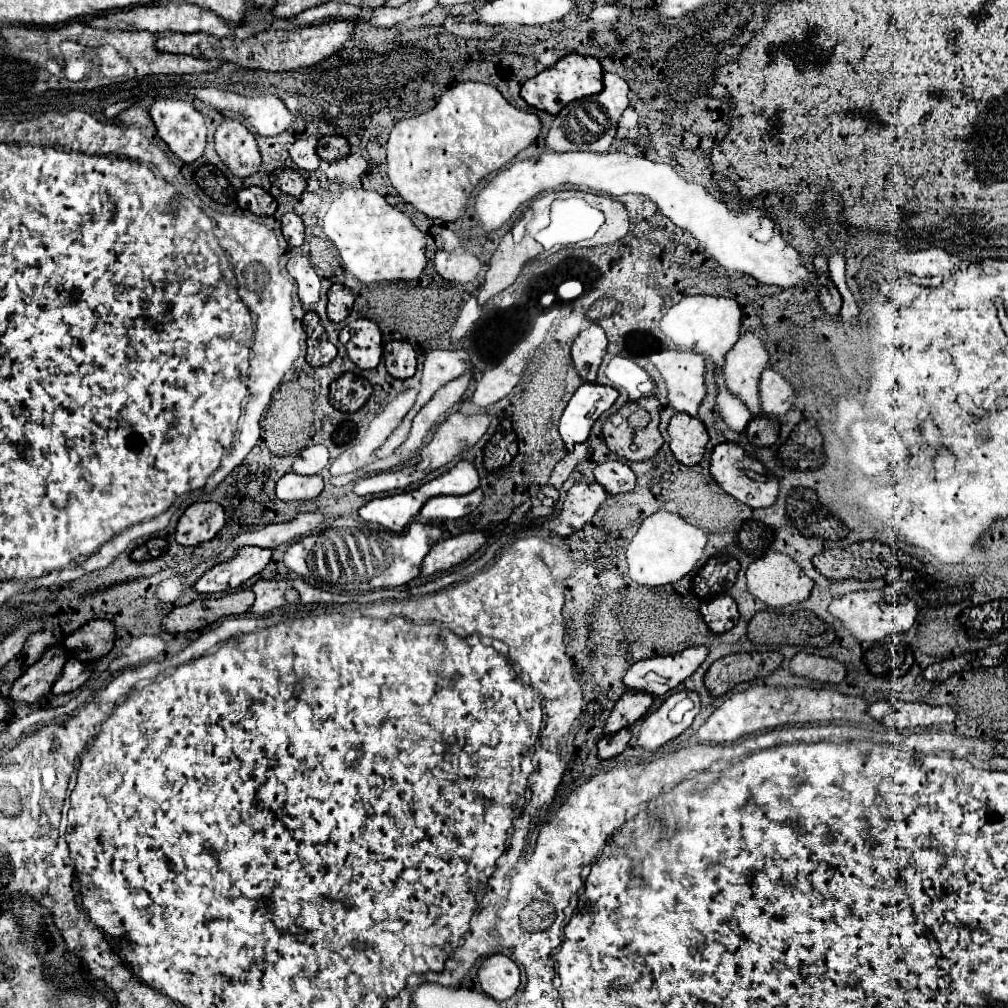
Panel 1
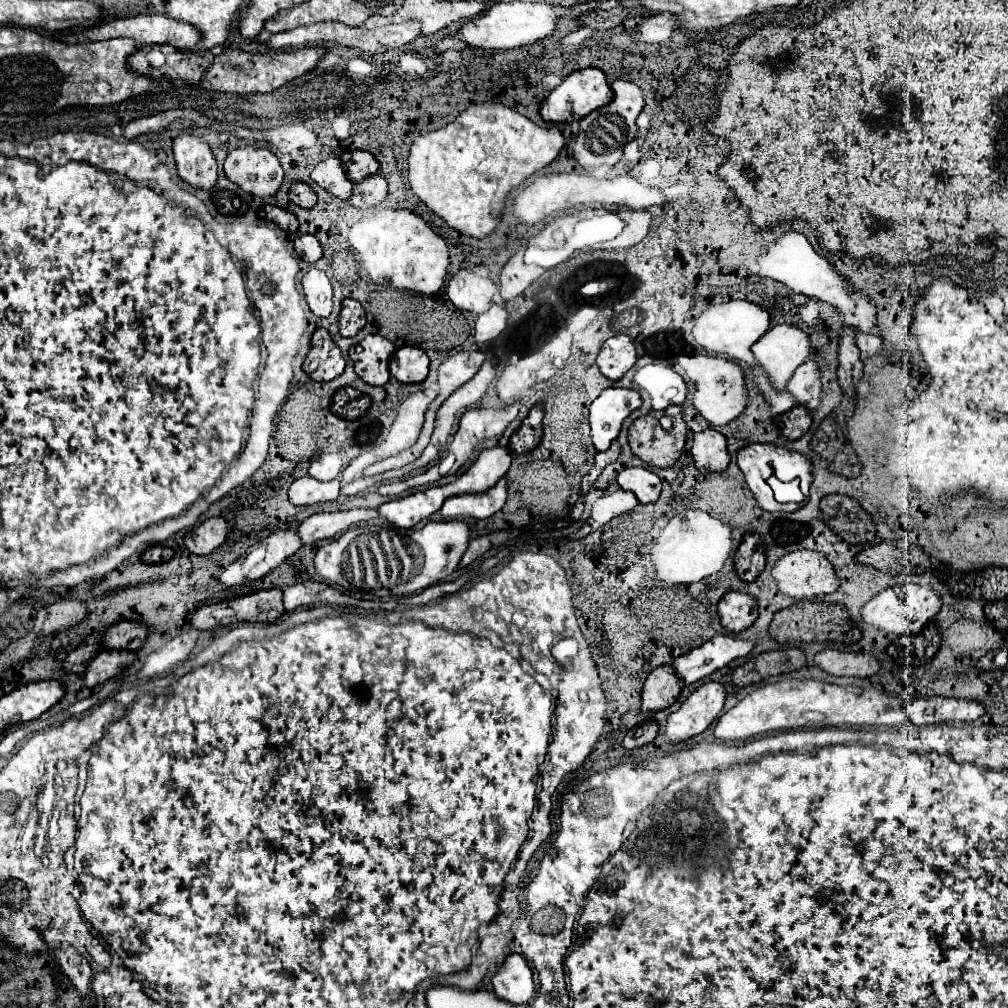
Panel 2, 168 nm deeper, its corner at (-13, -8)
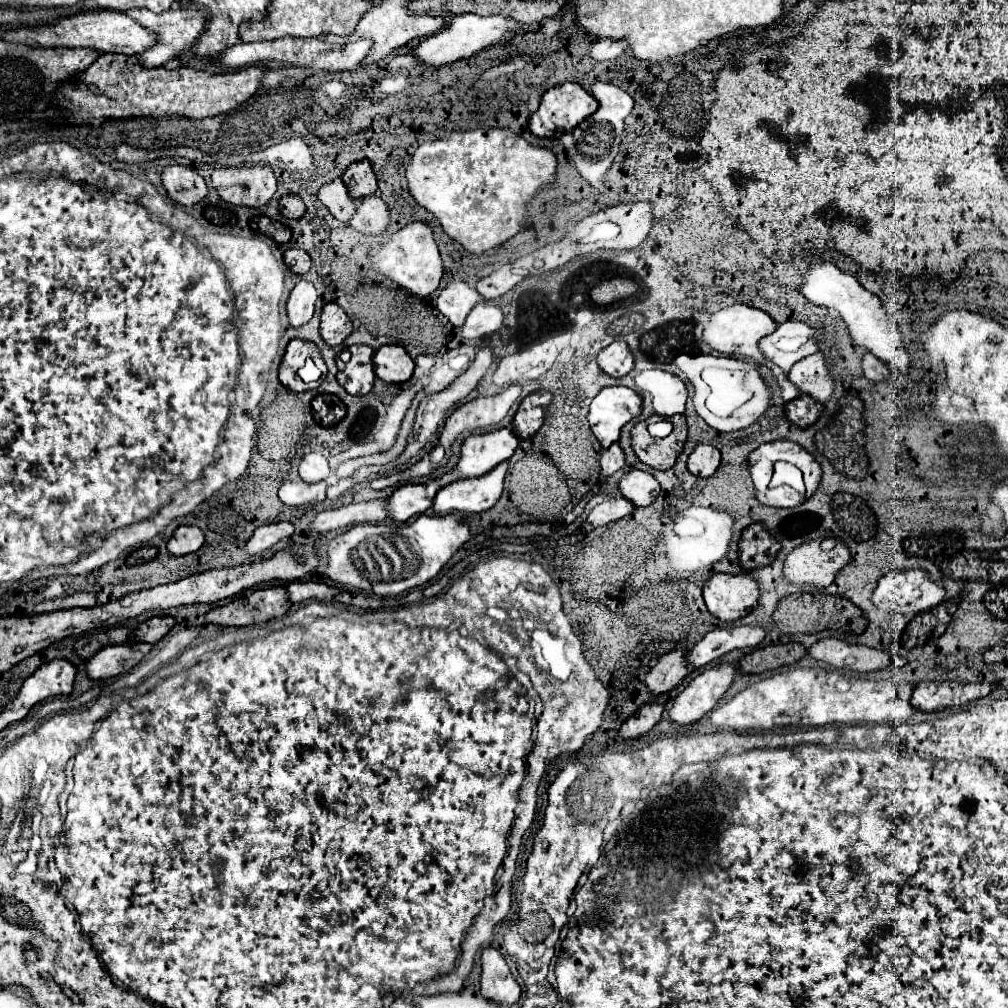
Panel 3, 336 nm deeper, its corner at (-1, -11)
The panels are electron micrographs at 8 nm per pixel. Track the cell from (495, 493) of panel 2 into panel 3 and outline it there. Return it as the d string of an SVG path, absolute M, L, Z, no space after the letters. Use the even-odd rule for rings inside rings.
M508 462L498 464L488 476L480 476L476 480L458 480L456 484L448 484L442 488L436 498L432 510L440 516L446 514L478 514L490 510L504 488Z

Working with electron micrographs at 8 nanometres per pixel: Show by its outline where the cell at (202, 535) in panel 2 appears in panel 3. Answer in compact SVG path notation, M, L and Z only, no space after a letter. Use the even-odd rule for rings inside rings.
M180 526L168 540L168 550L174 556L186 556L198 552L204 544L204 532L198 526Z

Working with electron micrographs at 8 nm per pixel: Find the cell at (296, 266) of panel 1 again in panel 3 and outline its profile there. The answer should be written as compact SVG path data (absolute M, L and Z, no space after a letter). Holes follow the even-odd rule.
M300 280L288 298L288 318L292 326L302 326L310 322L316 304L316 288L308 280Z

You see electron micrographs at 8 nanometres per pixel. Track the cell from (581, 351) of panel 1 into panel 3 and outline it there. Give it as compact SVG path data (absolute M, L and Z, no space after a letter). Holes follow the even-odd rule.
M612 342L598 354L598 366L604 374L620 378L634 368L634 356L628 350L626 342Z

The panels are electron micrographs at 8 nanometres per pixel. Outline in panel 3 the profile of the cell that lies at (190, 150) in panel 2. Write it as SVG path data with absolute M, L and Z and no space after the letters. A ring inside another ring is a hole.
M182 164L166 166L162 172L162 184L168 196L182 206L192 206L208 194L204 178L196 170Z

